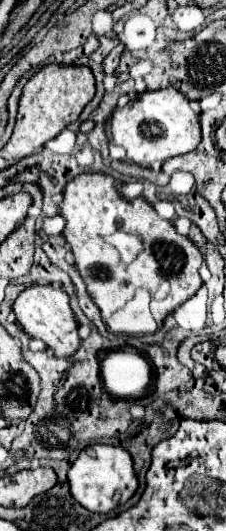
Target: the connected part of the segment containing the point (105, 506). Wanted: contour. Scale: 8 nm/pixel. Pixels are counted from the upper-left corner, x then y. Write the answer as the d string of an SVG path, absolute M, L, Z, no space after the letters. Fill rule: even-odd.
M115 445L85 447L69 467L67 479L69 479L69 489L73 499L93 513L113 511L117 503L125 503L137 491L137 485L139 485L133 471L131 455L123 447L115 447ZM115 493L119 493L119 501L115 499Z

